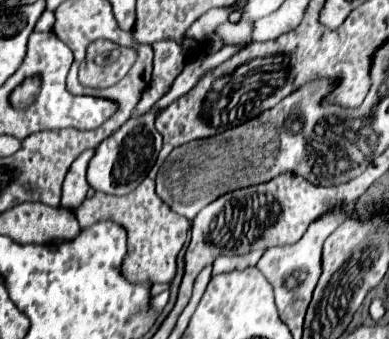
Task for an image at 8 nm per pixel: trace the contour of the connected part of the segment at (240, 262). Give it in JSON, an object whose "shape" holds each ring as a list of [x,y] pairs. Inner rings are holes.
{"shape":[[[255,250],[255,252],[249,252],[245,256],[219,256],[213,264],[213,276],[219,276],[219,274],[225,274],[225,272],[233,272],[233,270],[245,270],[249,266],[255,266],[257,260],[261,258],[263,252]]]}

